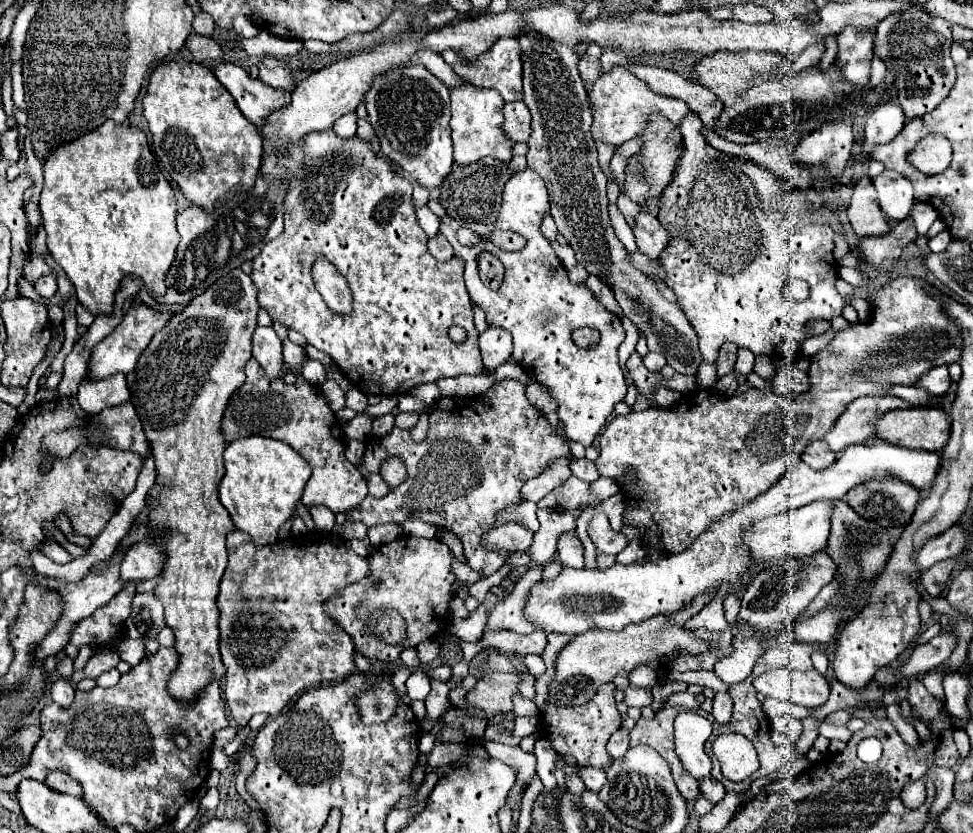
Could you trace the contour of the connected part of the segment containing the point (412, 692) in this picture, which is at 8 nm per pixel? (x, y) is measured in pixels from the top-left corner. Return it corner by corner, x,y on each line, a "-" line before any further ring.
417,669
411,673
411,679
407,679
407,695
411,699
425,699
431,691
431,681
423,669

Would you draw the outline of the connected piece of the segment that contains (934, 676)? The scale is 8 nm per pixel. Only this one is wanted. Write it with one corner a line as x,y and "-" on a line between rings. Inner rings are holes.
937,669
937,671
929,671
925,677
923,677
923,685
927,687
927,691
937,697
937,699
943,699
943,687
941,687
941,681
945,677
945,671
943,669

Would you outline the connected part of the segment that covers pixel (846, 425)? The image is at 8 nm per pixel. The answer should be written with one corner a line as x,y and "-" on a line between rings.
871,395
855,399
835,421
831,431
823,435
823,441
833,453
841,453
853,443
863,443
867,437
875,435
873,423
883,411
911,407
907,401
893,395

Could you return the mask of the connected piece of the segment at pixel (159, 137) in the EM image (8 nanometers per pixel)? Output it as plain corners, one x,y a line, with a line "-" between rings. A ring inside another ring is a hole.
173,59
161,63
151,71
147,93
143,97
143,115
149,121
153,135
153,149
171,179
181,187
189,203
213,211
219,199
229,199
237,191
253,187
261,167
263,137
259,129
241,115
231,93
217,81
217,77
197,61

